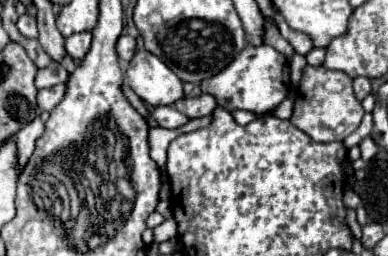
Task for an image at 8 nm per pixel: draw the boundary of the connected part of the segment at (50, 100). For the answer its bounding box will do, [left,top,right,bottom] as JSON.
[38,83,66,111]

